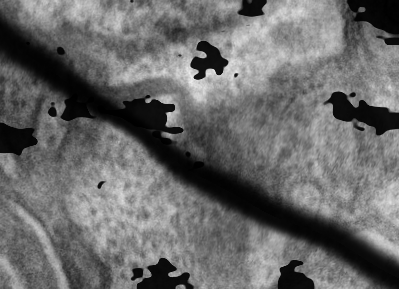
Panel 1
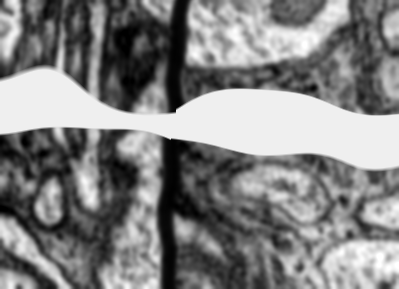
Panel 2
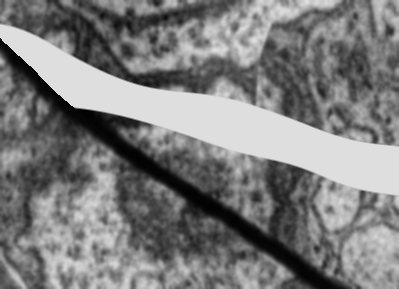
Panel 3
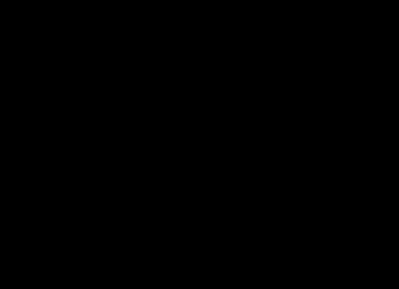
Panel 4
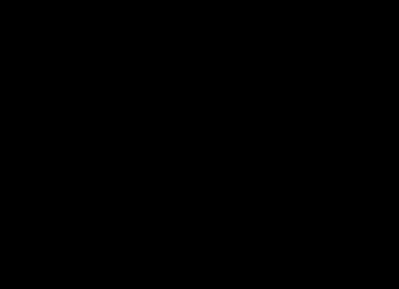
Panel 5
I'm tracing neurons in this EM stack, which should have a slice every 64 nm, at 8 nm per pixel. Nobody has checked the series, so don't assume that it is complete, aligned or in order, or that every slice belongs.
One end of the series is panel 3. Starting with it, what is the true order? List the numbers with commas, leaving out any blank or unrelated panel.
3, 1, 2

